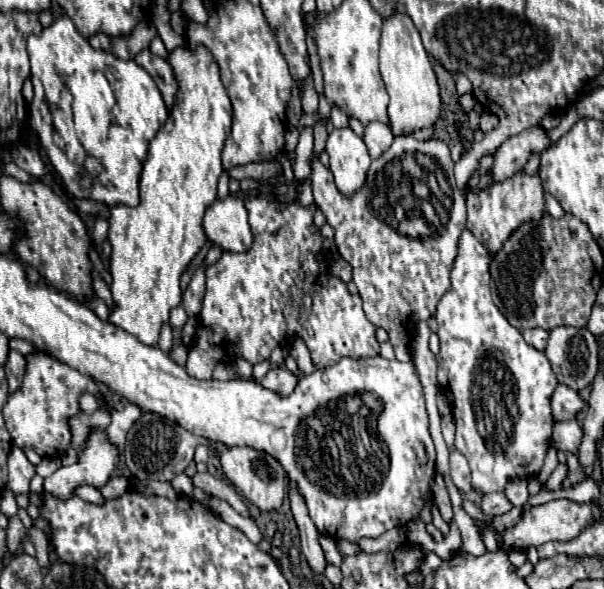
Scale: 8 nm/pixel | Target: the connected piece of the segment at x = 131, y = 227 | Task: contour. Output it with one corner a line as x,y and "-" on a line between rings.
184,44
184,46
178,46
170,52
168,56
168,64
172,66
174,70
174,78
178,82
178,94
176,94
176,104
174,108
170,110
170,116
166,120
166,124
162,126
162,130
156,134
156,138
150,142
148,146
148,156
144,160
144,166
142,166
142,174
140,174
140,204
134,206
134,208
112,208
110,212
110,232
108,232
108,240
112,244
112,256
110,256
110,274
112,274
112,298
114,298
114,304
116,308
112,310
110,314
110,322
124,328
126,332
130,332
134,338
138,338
142,344
148,344
148,346
156,346
158,344
158,338
160,338
160,328
164,322
168,322
168,314
174,306
180,306
182,302
182,290
180,290
180,276
182,272
188,268
190,260
196,256
196,252
204,246
206,238
204,238
204,232
202,232
202,216
206,212
206,208
216,200
216,184
218,184
218,176
222,174
222,160
220,160
220,154
222,154
222,148
224,148
224,142
230,134
230,126
232,126
232,106
230,106
230,98
226,96
226,90
220,82
220,72
218,72
218,66
216,66
216,60
212,56
212,52
198,44
196,48
192,48
190,44

